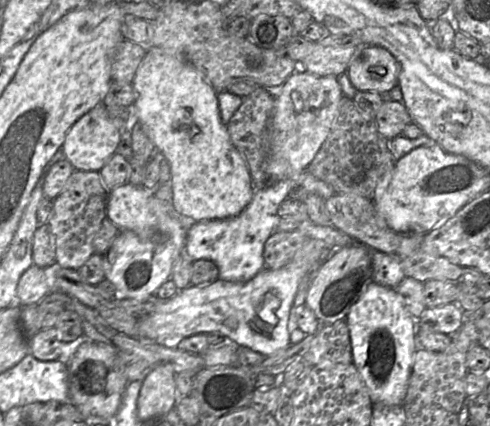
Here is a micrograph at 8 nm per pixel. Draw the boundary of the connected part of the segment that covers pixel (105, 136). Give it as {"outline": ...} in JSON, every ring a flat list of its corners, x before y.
{"outline":[[99,105,82,116,68,131,61,147,63,158,78,171,99,172,116,153,122,130,114,123,106,108]]}

